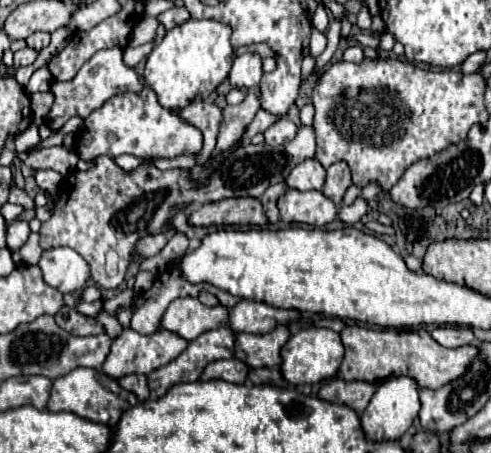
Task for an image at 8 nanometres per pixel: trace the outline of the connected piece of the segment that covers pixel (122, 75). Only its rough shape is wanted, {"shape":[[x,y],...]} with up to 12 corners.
{"shape":[[120,48],[96,52],[66,82],[52,82],[46,116],[58,132],[112,96],[142,90]]}

